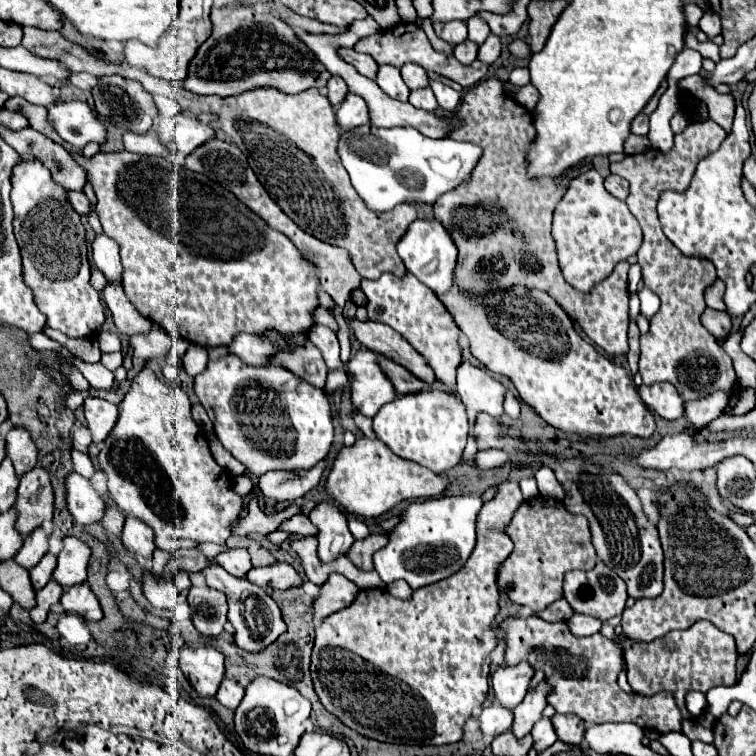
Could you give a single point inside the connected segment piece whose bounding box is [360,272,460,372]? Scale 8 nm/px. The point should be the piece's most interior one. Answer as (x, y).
(404, 303)

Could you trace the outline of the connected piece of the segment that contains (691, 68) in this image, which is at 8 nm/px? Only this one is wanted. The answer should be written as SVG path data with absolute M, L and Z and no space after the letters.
M684 48L676 56L676 62L674 62L674 66L670 68L670 74L668 74L670 88L674 88L674 90L668 90L666 94L676 94L678 80L682 80L682 78L686 78L690 74L698 74L700 70L702 70L702 56L700 56L700 52L692 50L692 48Z

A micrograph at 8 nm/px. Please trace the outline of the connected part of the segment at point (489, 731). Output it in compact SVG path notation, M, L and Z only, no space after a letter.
M492 704L490 708L482 708L480 710L480 730L484 736L494 738L506 730L510 730L512 726L512 710L504 710L502 706Z

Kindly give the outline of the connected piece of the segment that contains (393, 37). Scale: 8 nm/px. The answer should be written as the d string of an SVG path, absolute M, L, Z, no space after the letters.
M398 22L394 28L390 30L380 30L368 38L362 38L360 42L354 44L354 50L356 52L364 52L364 54L370 54L378 64L390 64L390 66L396 66L396 68L402 68L406 62L414 62L414 64L420 64L424 70L428 72L436 72L436 74L442 74L442 76L448 76L452 78L454 82L457 82L463 88L469 88L474 86L476 82L480 82L486 72L488 72L488 64L482 64L480 60L472 62L470 66L460 66L460 62L452 58L446 58L442 54L438 54L430 40L426 38L424 30L418 26L418 24L406 24L406 22Z

